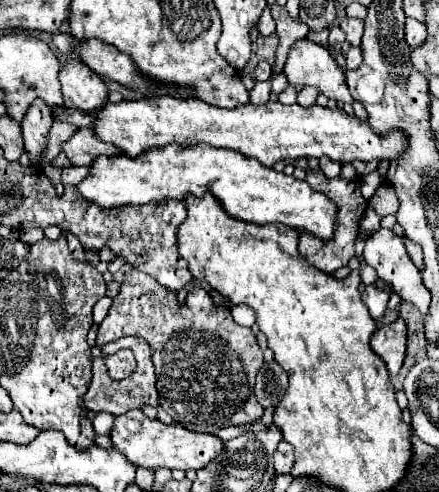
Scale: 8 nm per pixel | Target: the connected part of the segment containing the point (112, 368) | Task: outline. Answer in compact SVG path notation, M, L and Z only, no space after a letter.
M121 349L112 355L105 355L104 362L109 376L113 380L122 380L128 377L136 368L135 358L127 349Z

